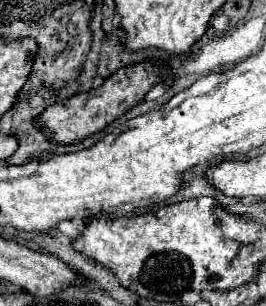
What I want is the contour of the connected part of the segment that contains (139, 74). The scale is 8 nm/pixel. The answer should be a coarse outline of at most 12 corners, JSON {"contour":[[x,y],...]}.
{"contour":[[152,63],[118,69],[100,87],[48,105],[48,141],[80,143],[160,83]]}

